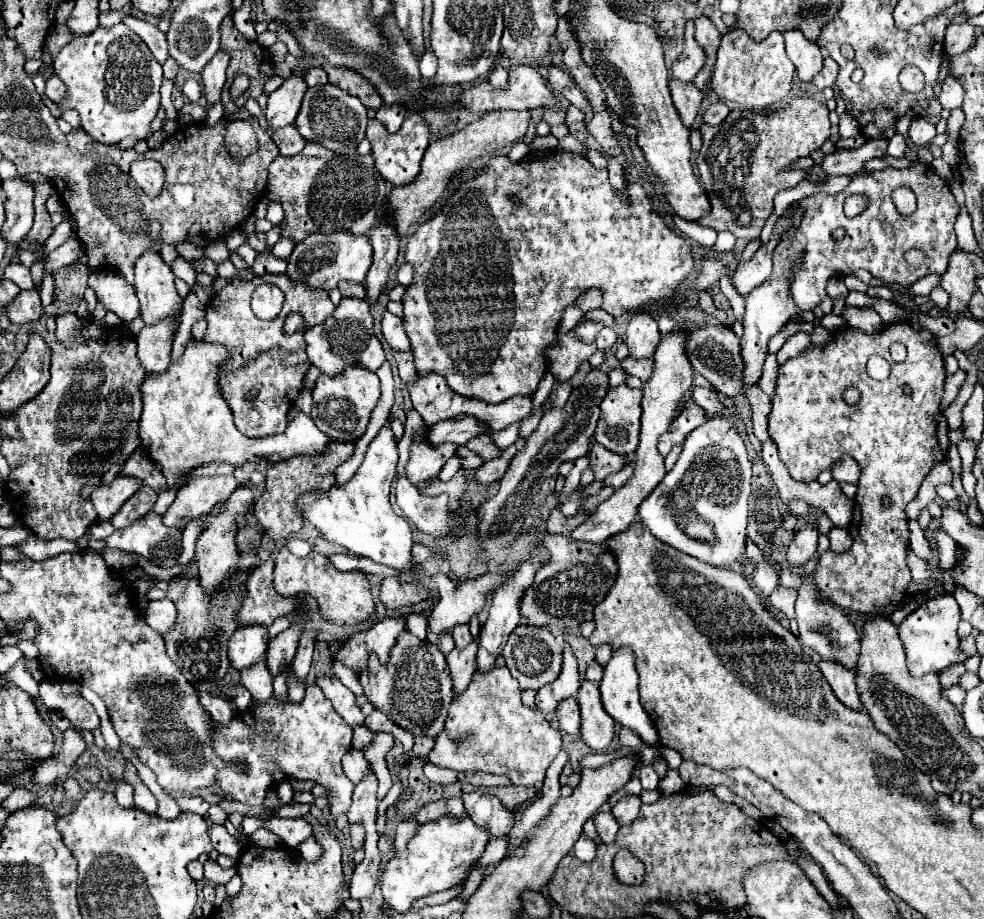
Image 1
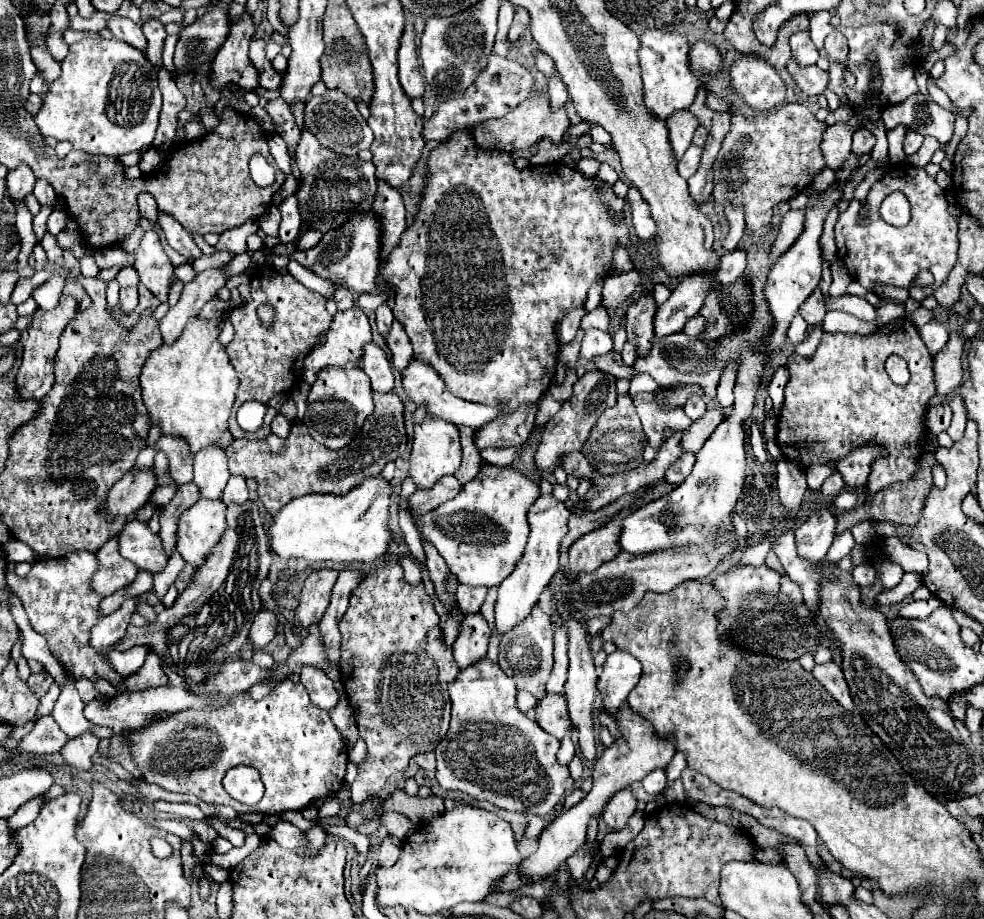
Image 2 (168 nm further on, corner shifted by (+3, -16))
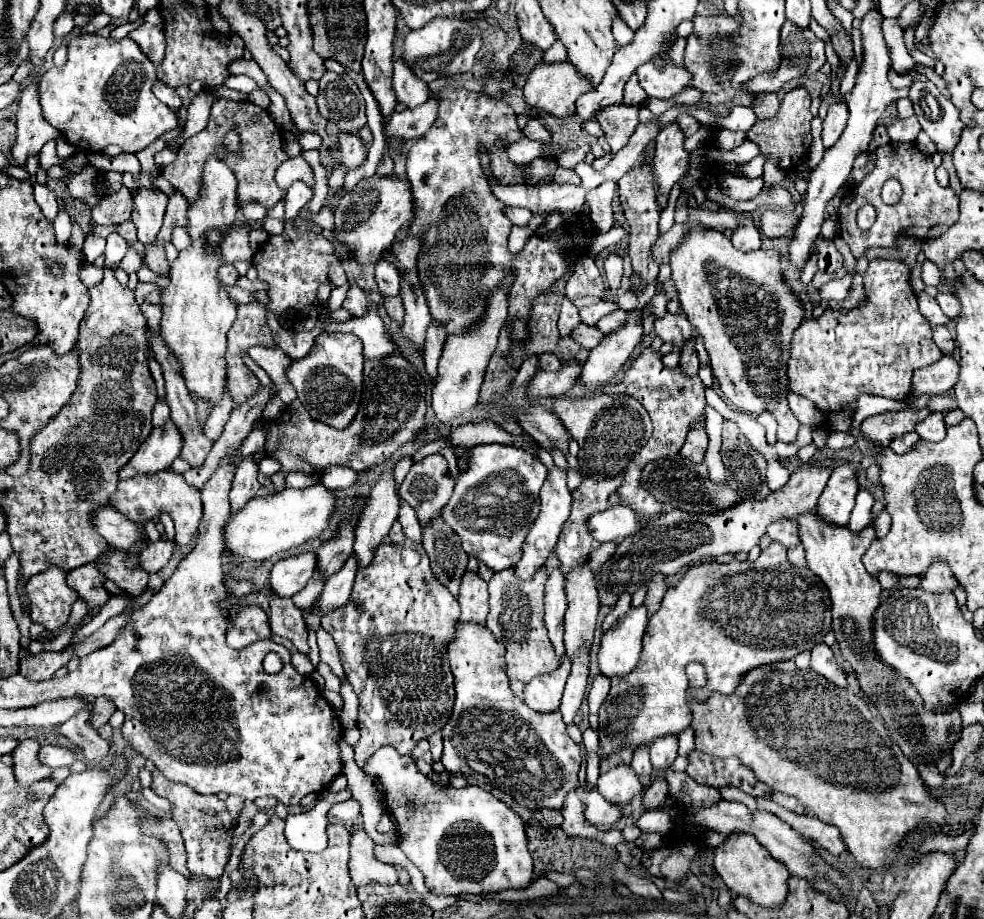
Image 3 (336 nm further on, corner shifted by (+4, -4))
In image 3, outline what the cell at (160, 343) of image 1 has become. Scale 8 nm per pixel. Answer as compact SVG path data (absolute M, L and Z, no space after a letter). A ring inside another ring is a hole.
M236 228L228 236L224 236L220 244L220 260L222 264L234 264L236 260L250 260L252 250L248 244L248 228Z

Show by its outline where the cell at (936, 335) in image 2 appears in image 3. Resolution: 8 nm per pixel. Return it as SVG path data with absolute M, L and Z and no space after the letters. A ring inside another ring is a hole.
M932 326L932 338L934 338L936 346L938 346L944 354L952 354L952 350L954 350L954 340L952 340L952 334L950 334L948 326Z

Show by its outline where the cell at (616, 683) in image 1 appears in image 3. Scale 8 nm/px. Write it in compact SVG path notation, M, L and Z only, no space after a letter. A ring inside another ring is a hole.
M630 608L604 636L598 652L600 672L606 678L626 676L634 670L642 650L642 636L646 632L646 608Z

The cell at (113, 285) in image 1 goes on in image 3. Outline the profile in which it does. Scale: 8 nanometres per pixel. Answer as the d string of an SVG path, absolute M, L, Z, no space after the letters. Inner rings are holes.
M132 248L128 250L128 254L122 258L122 262L118 264L118 268L122 268L122 270L126 270L128 274L134 274L134 272L138 272L138 268L142 266L142 256L138 256Z

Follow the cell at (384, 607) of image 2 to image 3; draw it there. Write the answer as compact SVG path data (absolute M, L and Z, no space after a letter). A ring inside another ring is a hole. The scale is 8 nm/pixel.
M404 540L404 544L380 544L372 564L356 572L350 604L322 616L322 628L334 638L346 678L360 700L358 728L362 736L354 748L358 768L364 768L368 758L382 746L392 746L402 756L412 754L422 738L428 738L446 726L454 706L454 678L450 676L446 652L450 640L454 640L458 616L458 600L450 596L438 580L434 580L422 544L414 544L412 540ZM404 548L420 554L420 562L416 566L406 566L402 558ZM354 602L364 606L362 614L354 608Z

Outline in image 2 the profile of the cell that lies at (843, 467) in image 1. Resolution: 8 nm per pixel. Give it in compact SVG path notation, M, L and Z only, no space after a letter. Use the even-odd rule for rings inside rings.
M855 448L849 456L837 462L837 470L841 472L843 480L851 488L861 488L867 484L867 476L871 472L871 464L875 462L875 456L879 456L879 448Z

